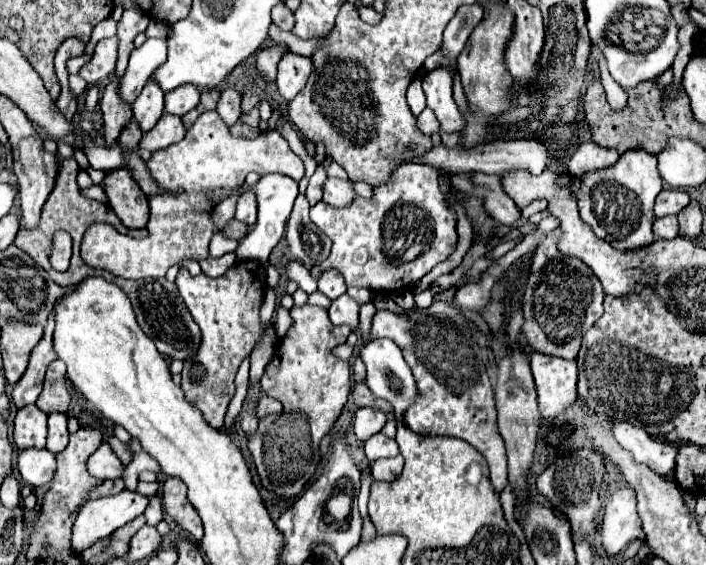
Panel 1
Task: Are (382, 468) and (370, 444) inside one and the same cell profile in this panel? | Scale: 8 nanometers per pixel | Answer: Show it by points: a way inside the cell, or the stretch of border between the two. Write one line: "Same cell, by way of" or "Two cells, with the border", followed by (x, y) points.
Two cells, with the border (370, 462), (377, 461), (377, 459), (393, 458), (399, 454)

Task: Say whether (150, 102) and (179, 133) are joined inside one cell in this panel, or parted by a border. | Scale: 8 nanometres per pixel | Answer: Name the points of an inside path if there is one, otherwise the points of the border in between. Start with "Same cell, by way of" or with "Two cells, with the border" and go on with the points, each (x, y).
Two cells, with the border (144, 132), (153, 129), (161, 115), (165, 112)

